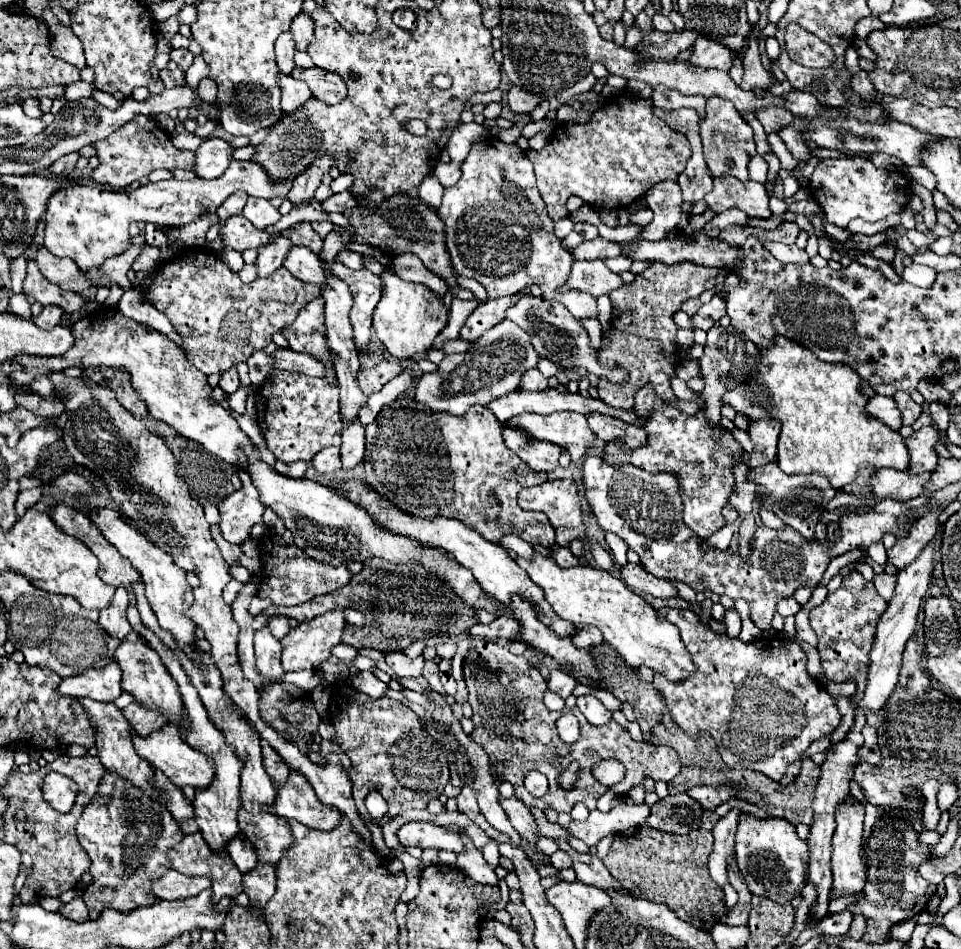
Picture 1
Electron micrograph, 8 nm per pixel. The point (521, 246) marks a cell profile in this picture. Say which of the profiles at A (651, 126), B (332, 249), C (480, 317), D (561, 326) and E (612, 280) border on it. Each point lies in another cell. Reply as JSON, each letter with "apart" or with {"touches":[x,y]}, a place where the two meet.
{"A":{"touches":[537,187]},"B":{"touches":[445,241]},"C":{"touches":[504,296]},"D":{"touches":[563,304]},"E":{"touches":[575,288]}}

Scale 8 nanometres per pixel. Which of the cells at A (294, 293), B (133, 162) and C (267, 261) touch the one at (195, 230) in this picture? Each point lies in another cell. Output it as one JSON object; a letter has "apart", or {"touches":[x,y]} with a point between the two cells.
{"A":{"touches":[194,246]},"B":"apart","C":"apart"}

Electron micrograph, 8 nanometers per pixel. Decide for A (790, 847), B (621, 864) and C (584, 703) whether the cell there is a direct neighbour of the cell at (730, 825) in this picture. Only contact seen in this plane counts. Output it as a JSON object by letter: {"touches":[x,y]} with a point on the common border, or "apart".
{"A":{"touches":[735,835]},"B":{"touches":[708,860]},"C":"apart"}

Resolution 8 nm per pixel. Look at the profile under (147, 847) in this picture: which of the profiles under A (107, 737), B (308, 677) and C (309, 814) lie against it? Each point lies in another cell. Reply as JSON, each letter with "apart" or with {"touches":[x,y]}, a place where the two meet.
{"A":{"touches":[132,783]},"B":"apart","C":"apart"}

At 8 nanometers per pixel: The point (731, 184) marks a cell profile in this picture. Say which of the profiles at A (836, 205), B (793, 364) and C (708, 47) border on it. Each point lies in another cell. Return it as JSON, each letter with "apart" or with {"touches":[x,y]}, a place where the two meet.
{"A":"apart","B":"apart","C":"apart"}

